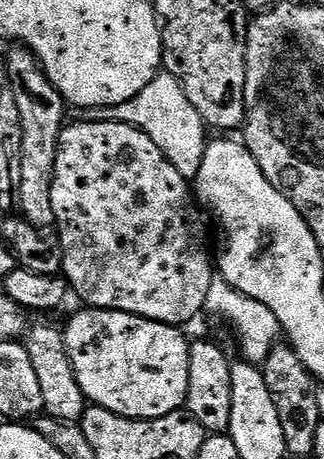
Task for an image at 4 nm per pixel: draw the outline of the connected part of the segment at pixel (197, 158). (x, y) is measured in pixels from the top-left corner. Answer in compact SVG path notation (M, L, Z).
M160 73L155 76L137 97L116 107L89 107L82 112L84 123L128 123L138 131L143 131L165 153L165 157L189 181L194 181L201 169L201 157L209 142L203 119L189 105L189 97L181 89L181 85L173 76Z

